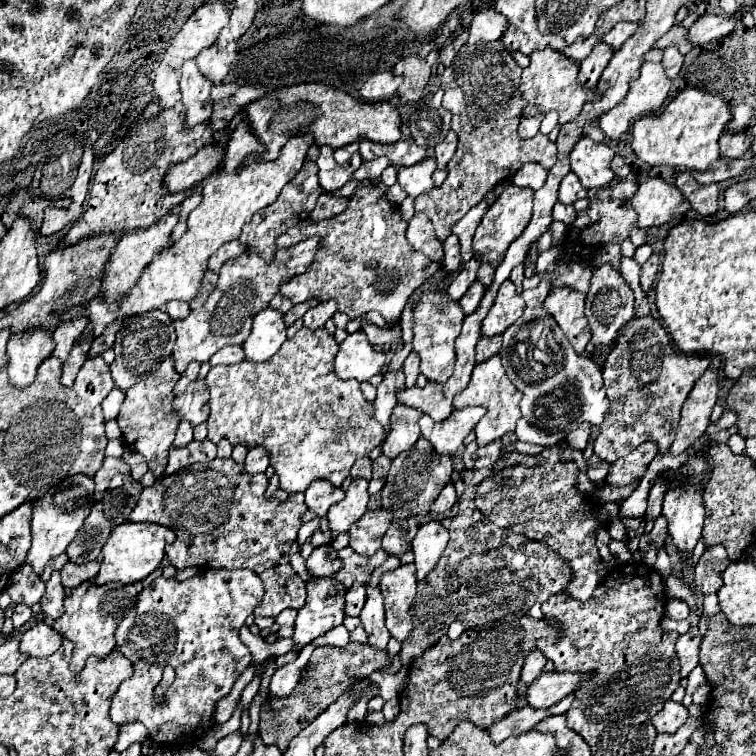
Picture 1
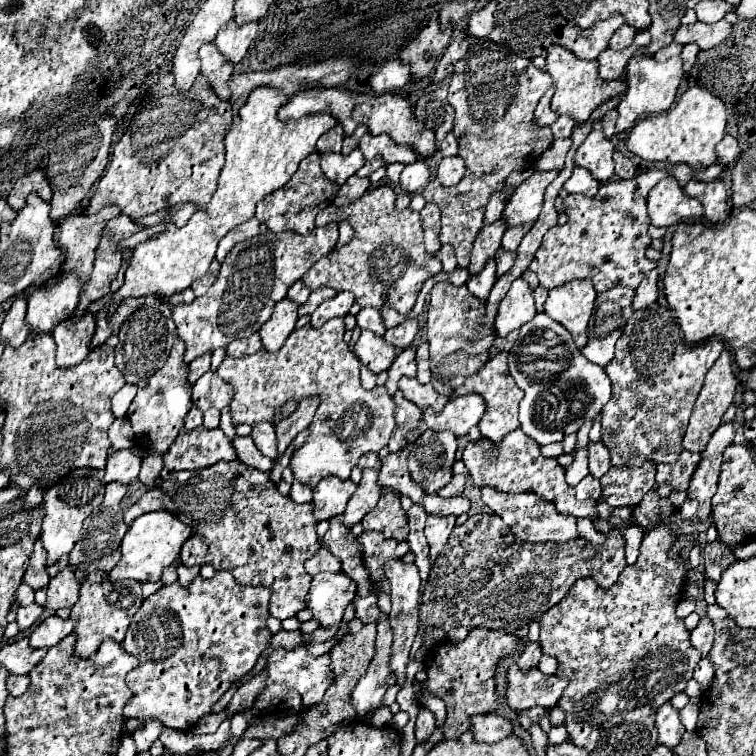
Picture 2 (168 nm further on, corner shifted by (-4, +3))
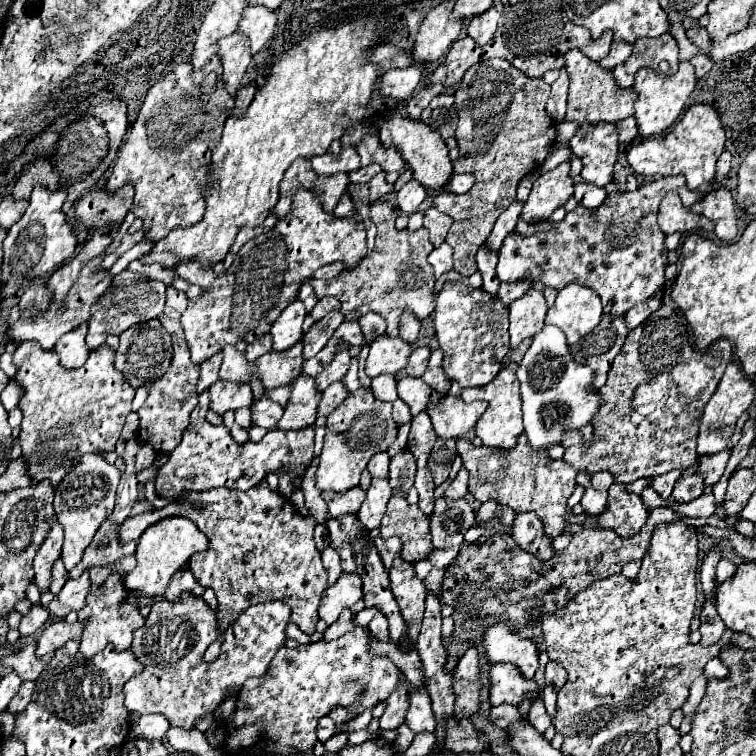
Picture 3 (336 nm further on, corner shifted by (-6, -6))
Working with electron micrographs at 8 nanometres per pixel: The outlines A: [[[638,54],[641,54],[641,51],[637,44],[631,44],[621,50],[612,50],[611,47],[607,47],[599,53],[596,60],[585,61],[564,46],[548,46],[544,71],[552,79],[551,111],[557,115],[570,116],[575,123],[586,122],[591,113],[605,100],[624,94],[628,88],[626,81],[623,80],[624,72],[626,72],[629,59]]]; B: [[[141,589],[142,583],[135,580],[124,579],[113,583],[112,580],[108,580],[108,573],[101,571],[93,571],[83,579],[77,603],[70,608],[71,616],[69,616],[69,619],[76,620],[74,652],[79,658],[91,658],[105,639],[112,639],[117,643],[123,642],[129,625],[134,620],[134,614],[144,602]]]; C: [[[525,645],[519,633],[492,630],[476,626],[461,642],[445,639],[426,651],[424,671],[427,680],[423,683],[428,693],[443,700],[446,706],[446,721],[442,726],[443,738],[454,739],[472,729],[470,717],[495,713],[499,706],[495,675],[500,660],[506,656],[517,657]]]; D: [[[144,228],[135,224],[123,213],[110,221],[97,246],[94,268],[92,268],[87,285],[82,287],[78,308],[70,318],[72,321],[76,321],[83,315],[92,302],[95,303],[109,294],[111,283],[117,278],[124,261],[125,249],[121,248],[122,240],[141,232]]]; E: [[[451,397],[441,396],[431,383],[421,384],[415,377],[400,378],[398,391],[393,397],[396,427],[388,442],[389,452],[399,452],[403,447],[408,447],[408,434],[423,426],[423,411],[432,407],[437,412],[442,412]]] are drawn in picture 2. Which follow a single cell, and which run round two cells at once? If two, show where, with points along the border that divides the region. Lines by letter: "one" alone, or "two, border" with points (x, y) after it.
A: two, border (596, 60), (597, 72), (603, 79), (622, 79)
B: one
C: one
D: one
E: two, border (399, 390), (404, 397), (422, 411)

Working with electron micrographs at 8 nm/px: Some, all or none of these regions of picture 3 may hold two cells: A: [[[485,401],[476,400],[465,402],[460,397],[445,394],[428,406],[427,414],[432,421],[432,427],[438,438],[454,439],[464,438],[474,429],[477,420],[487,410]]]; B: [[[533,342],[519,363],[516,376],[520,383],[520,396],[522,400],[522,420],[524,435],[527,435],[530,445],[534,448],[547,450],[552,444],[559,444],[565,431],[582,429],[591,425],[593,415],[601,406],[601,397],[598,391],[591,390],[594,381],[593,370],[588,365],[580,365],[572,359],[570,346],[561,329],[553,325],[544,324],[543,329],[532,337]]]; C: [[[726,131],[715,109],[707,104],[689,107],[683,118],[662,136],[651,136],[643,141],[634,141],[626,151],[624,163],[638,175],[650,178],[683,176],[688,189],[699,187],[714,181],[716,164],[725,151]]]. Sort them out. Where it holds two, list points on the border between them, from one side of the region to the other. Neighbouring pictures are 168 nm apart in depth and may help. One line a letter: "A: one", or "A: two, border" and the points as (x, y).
A: one
B: one
C: one

